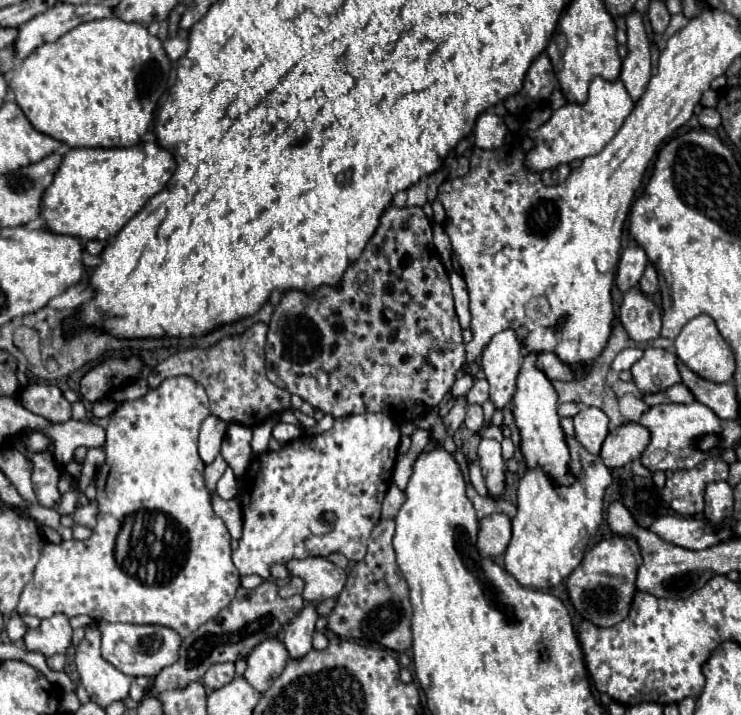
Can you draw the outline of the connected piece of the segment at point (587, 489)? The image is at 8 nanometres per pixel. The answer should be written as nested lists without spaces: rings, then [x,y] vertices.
[[[562,418],[566,442],[570,448],[570,470],[576,482],[568,488],[554,486],[542,470],[528,470],[518,486],[518,514],[512,518],[512,540],[504,552],[504,570],[524,588],[558,586],[580,564],[590,538],[602,522],[604,490],[612,482],[610,470],[602,460],[586,452],[572,436],[572,420]]]

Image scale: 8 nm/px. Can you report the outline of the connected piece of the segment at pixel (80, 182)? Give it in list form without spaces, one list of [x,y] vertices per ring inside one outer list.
[[[140,142],[132,148],[72,148],[42,196],[42,216],[56,234],[112,240],[166,186],[174,170],[174,156],[158,142]]]

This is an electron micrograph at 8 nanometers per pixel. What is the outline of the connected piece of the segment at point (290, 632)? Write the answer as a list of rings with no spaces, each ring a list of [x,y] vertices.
[[[306,604],[304,610],[290,622],[284,634],[284,646],[290,658],[302,658],[312,650],[312,634],[316,620],[316,604]]]

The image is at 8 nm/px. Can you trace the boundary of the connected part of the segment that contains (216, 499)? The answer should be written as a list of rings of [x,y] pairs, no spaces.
[[[214,494],[212,496],[212,506],[214,506],[214,512],[224,520],[230,536],[238,540],[240,534],[242,534],[242,508],[240,508],[240,502],[222,500],[218,494]]]

